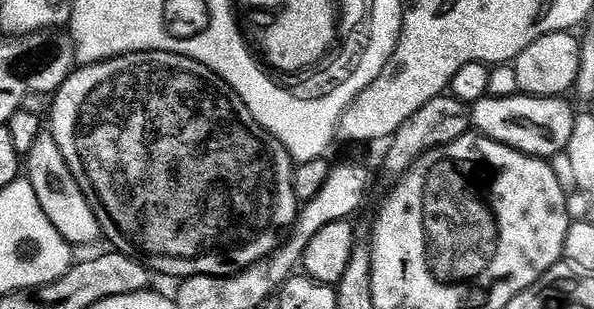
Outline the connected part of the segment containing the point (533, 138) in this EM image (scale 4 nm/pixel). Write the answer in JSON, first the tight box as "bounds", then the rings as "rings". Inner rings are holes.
{"bounds":[471,93,577,157],"rings":[[[518,93],[506,99],[486,97],[472,104],[471,123],[480,134],[499,141],[524,155],[552,157],[566,150],[577,115],[565,97],[542,97]]]}

